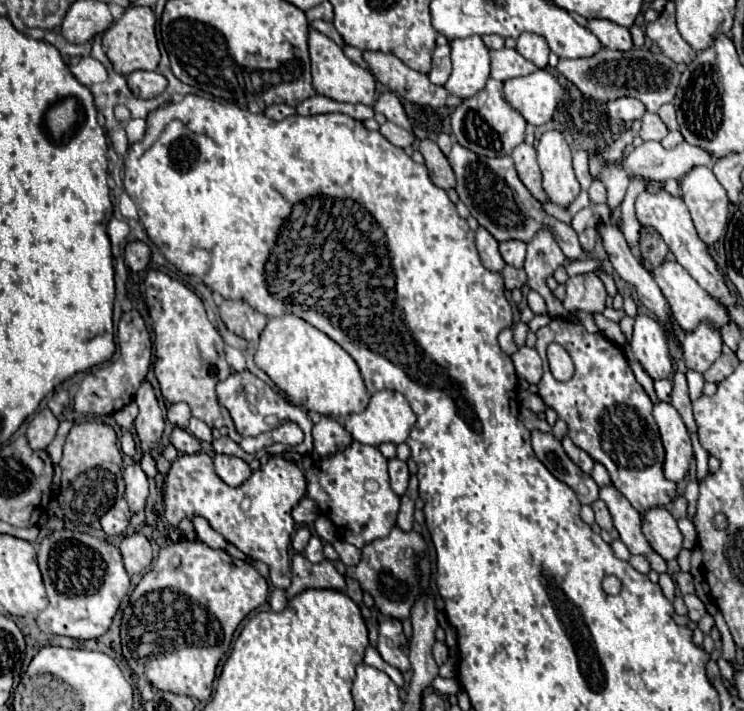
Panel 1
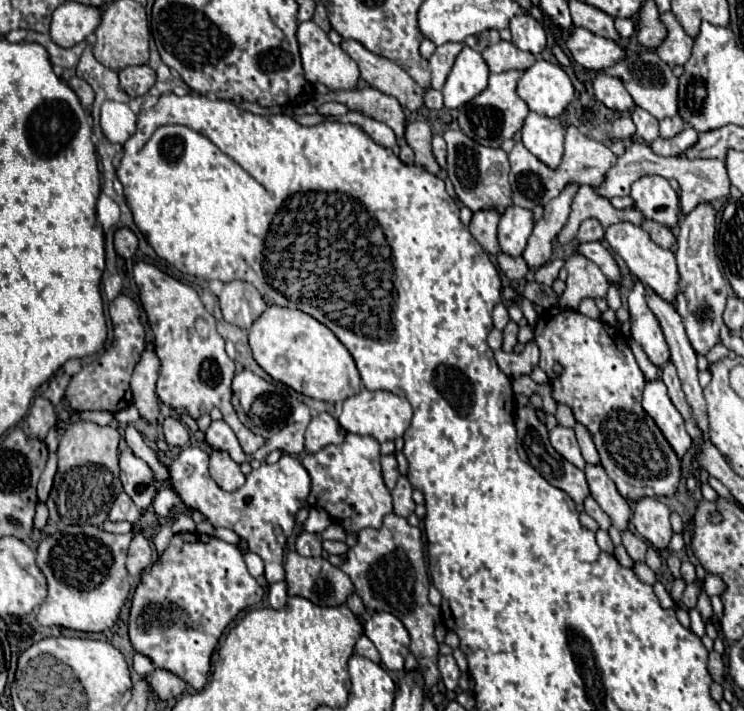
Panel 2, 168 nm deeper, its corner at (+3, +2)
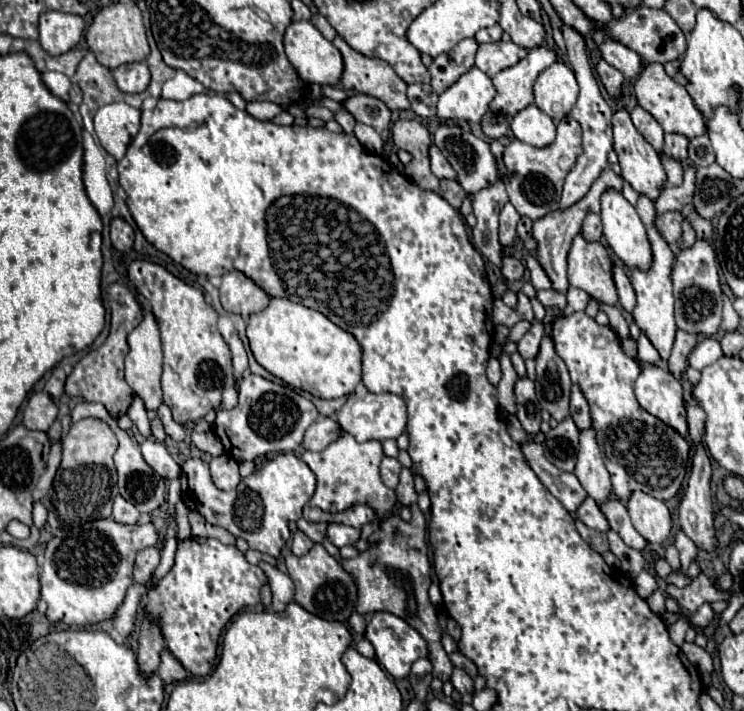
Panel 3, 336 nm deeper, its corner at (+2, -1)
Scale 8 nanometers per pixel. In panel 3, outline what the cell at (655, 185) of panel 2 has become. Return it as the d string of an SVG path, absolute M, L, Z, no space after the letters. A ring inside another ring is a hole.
M616 111L612 117L612 127L614 127L614 151L618 153L620 165L622 165L622 177L638 191L640 195L646 193L646 197L658 199L660 191L664 189L666 183L666 171L664 165L658 157L658 153L652 149L652 145L636 131L636 127L630 121L630 115L626 111Z

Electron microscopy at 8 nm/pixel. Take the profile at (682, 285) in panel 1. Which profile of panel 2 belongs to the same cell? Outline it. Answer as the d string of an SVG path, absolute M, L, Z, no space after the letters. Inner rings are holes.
M631 222L611 224L605 232L605 240L609 242L611 250L617 252L625 260L625 264L633 276L637 276L645 284L649 284L663 300L675 302L675 296L677 296L677 264L675 264L671 250L659 248L641 226L635 226Z

